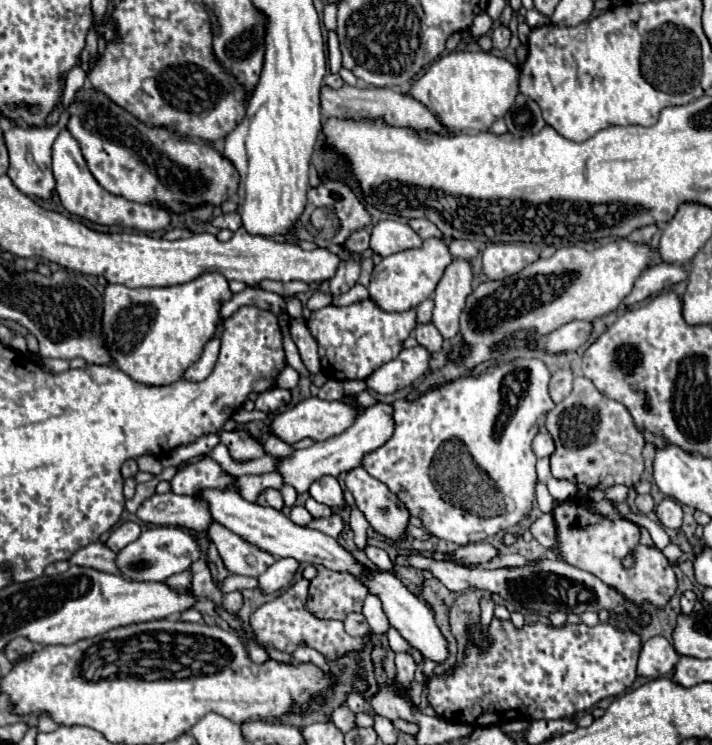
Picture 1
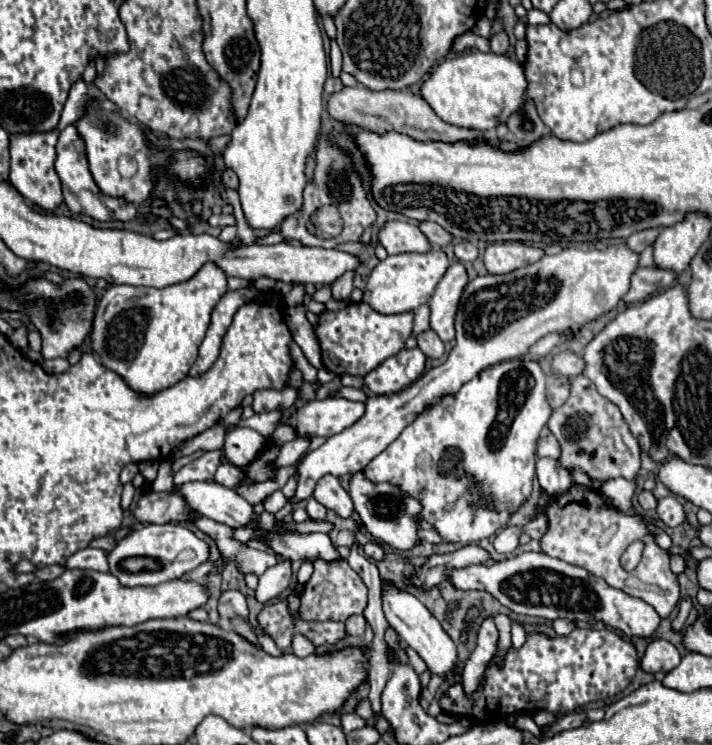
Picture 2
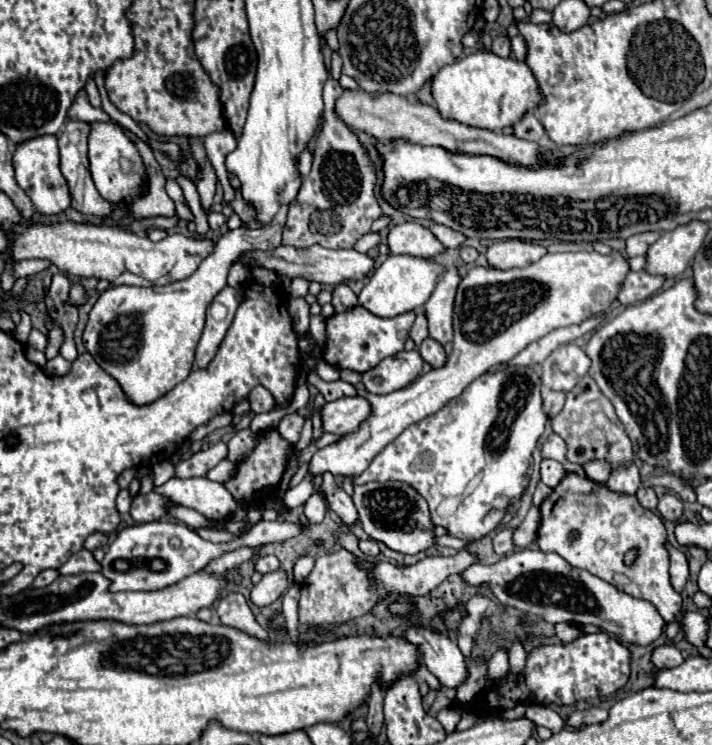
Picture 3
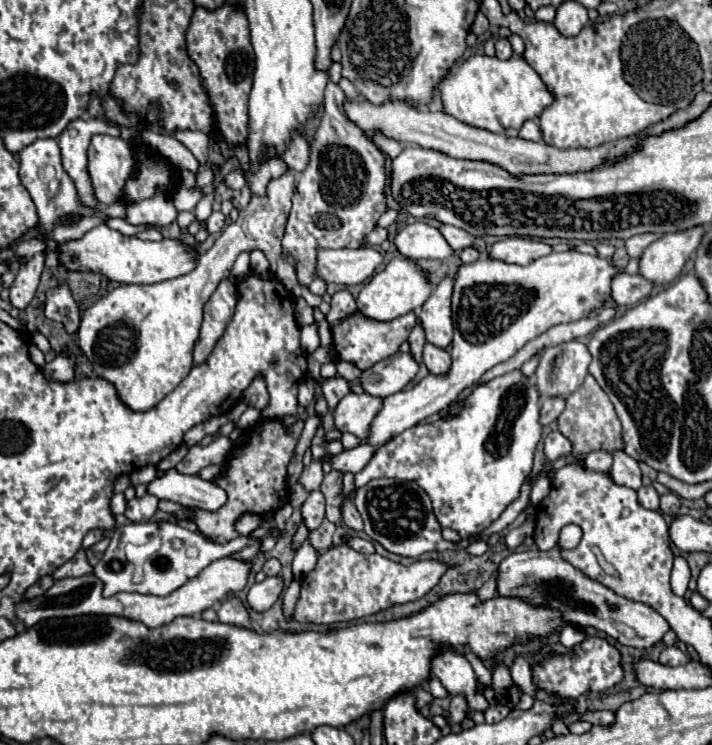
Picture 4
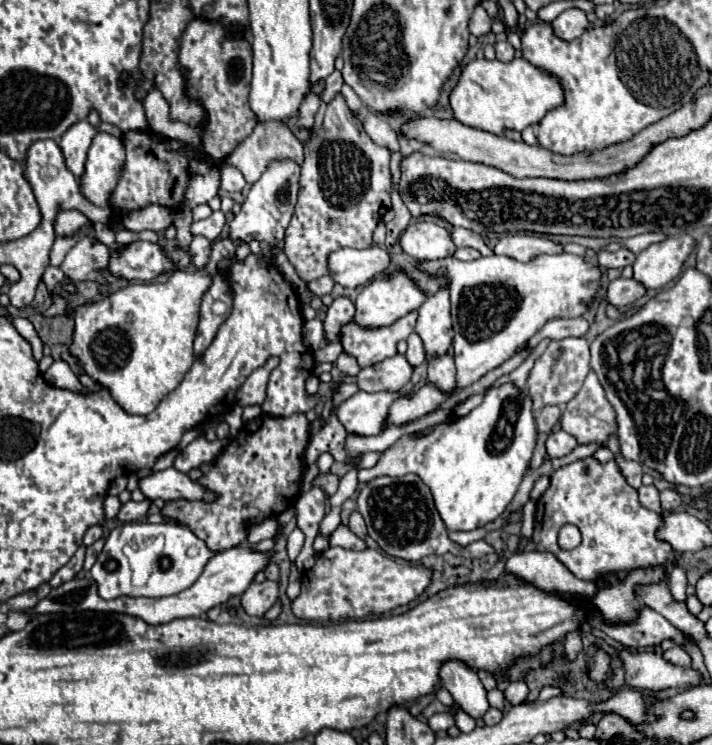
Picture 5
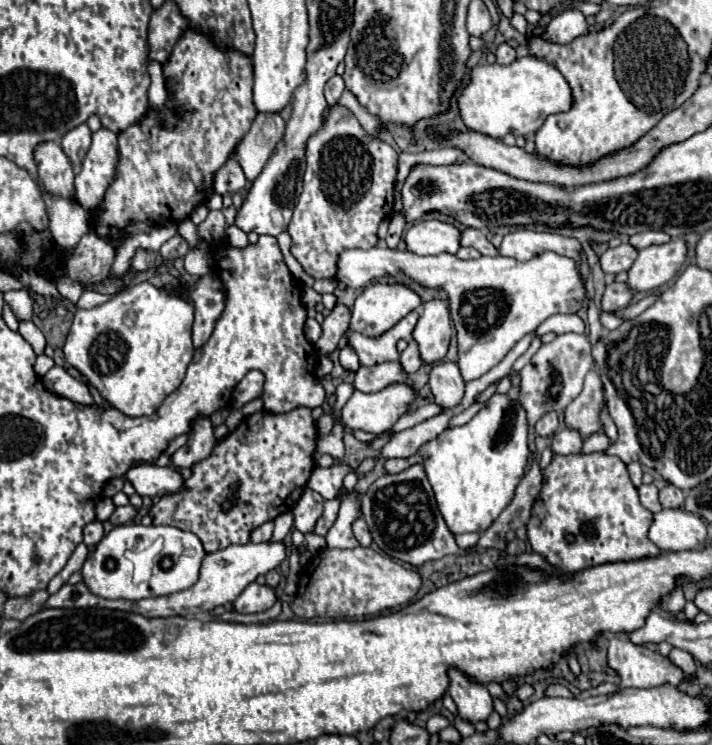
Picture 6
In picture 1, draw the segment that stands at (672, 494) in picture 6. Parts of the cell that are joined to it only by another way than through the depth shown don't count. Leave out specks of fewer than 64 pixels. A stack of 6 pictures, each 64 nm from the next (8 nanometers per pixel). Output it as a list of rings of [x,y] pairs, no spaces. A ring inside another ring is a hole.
[[[664,498],[656,506],[656,516],[664,528],[680,528],[680,524],[682,524],[682,508],[672,498]]]

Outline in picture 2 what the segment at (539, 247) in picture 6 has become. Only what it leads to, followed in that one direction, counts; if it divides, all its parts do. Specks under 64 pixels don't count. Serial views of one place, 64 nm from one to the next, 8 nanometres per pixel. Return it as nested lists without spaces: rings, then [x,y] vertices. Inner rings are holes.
[[[494,242],[484,252],[484,266],[490,274],[508,274],[540,260],[544,252],[524,242]]]

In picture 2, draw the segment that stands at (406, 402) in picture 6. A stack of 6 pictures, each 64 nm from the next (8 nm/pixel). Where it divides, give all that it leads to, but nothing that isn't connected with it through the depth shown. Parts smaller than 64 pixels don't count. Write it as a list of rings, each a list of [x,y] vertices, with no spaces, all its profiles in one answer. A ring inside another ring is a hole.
[[[346,398],[310,400],[296,408],[284,424],[296,430],[298,436],[322,436],[330,438],[352,426],[364,414],[364,404],[350,402]]]

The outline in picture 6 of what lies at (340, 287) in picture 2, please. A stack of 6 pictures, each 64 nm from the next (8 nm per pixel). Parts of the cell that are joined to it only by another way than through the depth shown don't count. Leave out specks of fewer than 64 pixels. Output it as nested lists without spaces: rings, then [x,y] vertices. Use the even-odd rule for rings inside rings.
[[[336,304],[332,308],[332,312],[322,322],[322,338],[316,342],[316,352],[318,354],[330,354],[330,352],[336,350],[340,338],[348,330],[350,316],[352,316],[352,312],[344,304]]]

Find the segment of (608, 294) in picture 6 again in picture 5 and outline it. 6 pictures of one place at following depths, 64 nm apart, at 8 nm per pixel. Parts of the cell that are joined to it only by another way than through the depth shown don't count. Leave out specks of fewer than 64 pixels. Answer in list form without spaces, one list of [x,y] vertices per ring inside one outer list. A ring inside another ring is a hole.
[[[616,278],[608,284],[608,302],[616,308],[624,308],[642,298],[648,290],[634,278]]]

